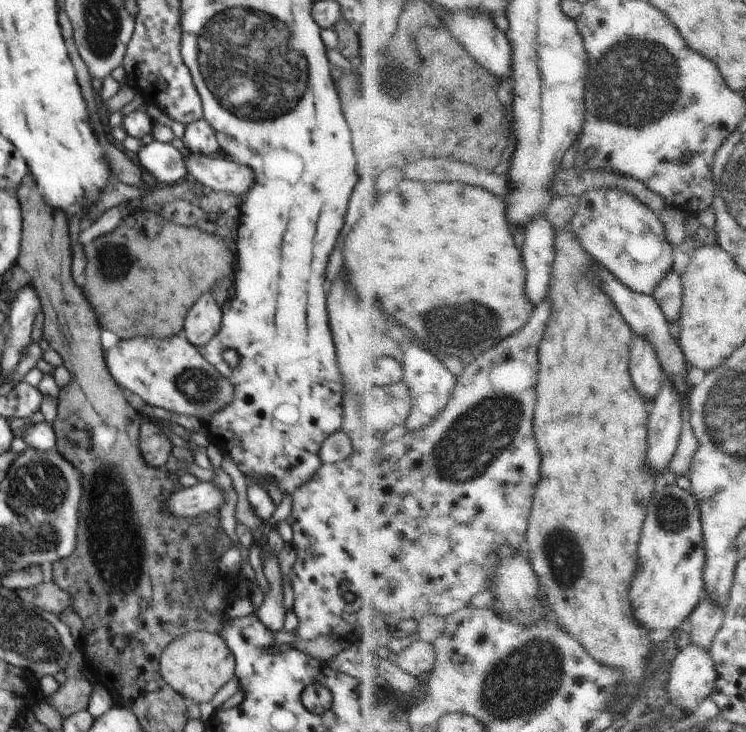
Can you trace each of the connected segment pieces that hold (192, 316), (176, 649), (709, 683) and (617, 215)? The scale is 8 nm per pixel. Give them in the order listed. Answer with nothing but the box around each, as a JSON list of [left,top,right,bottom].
[[183,291,222,348],[159,631,235,703],[668,644,720,716],[572,188,676,296]]

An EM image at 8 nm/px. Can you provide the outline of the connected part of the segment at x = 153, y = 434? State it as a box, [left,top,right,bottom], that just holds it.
[140,418,173,468]

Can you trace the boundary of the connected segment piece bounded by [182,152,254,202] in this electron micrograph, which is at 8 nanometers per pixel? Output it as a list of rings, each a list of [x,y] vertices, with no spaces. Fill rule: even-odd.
[[[183,155],[187,173],[190,173],[202,186],[216,192],[230,192],[244,202],[248,190],[254,186],[254,172],[225,155],[202,156]]]

